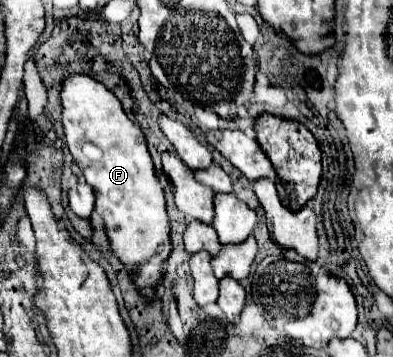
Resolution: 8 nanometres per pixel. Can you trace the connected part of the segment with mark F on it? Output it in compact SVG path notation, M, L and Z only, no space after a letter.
M86 73L64 77L60 103L64 143L86 177L86 181L78 181L68 189L70 209L78 217L90 219L96 195L96 211L104 219L112 251L126 265L142 295L152 299L162 281L162 261L170 255L172 243L168 237L170 223L164 205L164 191L154 175L146 137L140 127L128 119L118 97Z

